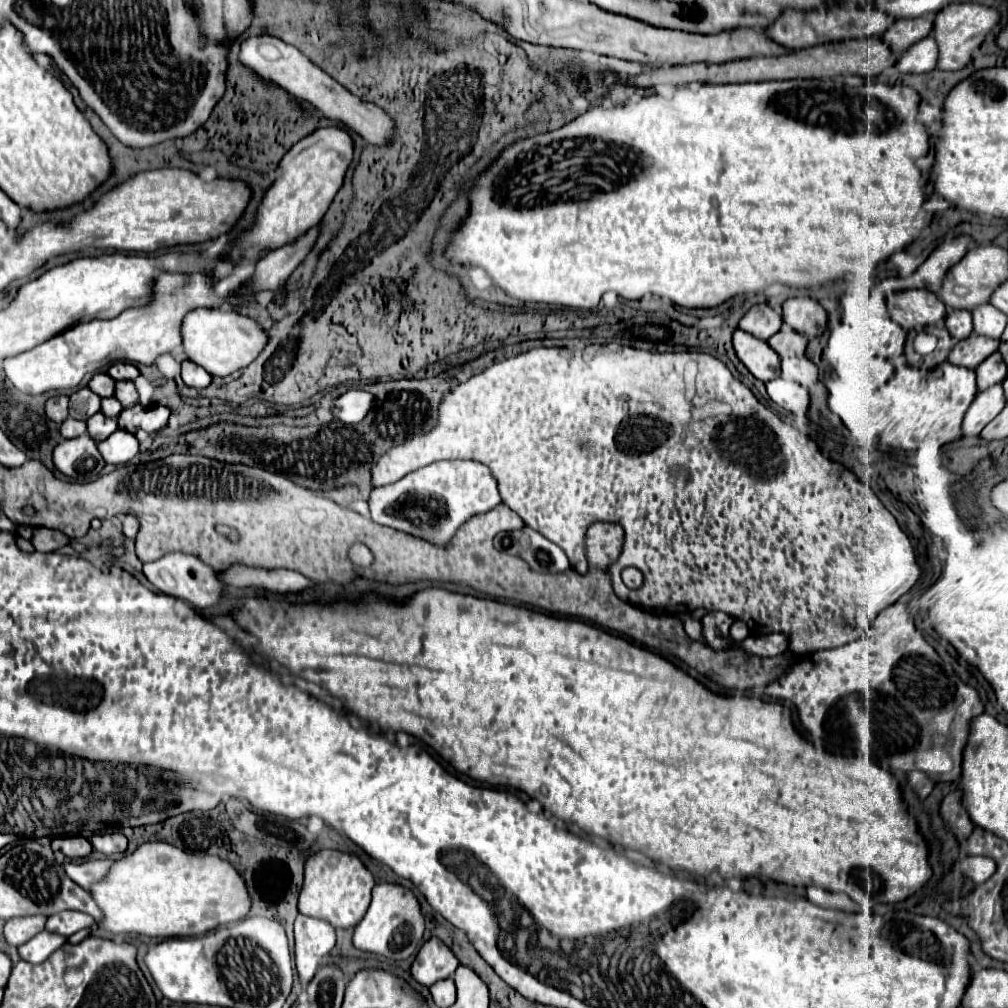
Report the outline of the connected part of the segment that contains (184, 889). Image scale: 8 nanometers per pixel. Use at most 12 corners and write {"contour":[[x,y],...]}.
{"contour":[[142,843],[92,897],[102,927],[194,937],[250,911],[222,857]]}

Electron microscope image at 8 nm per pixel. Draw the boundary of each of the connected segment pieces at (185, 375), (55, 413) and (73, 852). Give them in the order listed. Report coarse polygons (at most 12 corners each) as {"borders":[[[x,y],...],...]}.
{"borders":[[[188,359],[182,379],[188,387],[204,389],[212,375]],[[66,395],[50,397],[44,405],[46,415],[62,423],[68,415]],[[58,837],[54,851],[70,859],[82,859],[92,853],[86,837]]]}

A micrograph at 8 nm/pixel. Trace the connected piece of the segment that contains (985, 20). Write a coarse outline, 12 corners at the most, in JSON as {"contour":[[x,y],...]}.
{"contour":[[952,3],[934,19],[938,69],[970,65],[1000,13]]}

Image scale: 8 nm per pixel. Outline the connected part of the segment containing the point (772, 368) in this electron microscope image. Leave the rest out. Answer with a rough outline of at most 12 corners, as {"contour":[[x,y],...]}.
{"contour":[[738,329],[734,349],[756,379],[780,375],[766,341]]}

